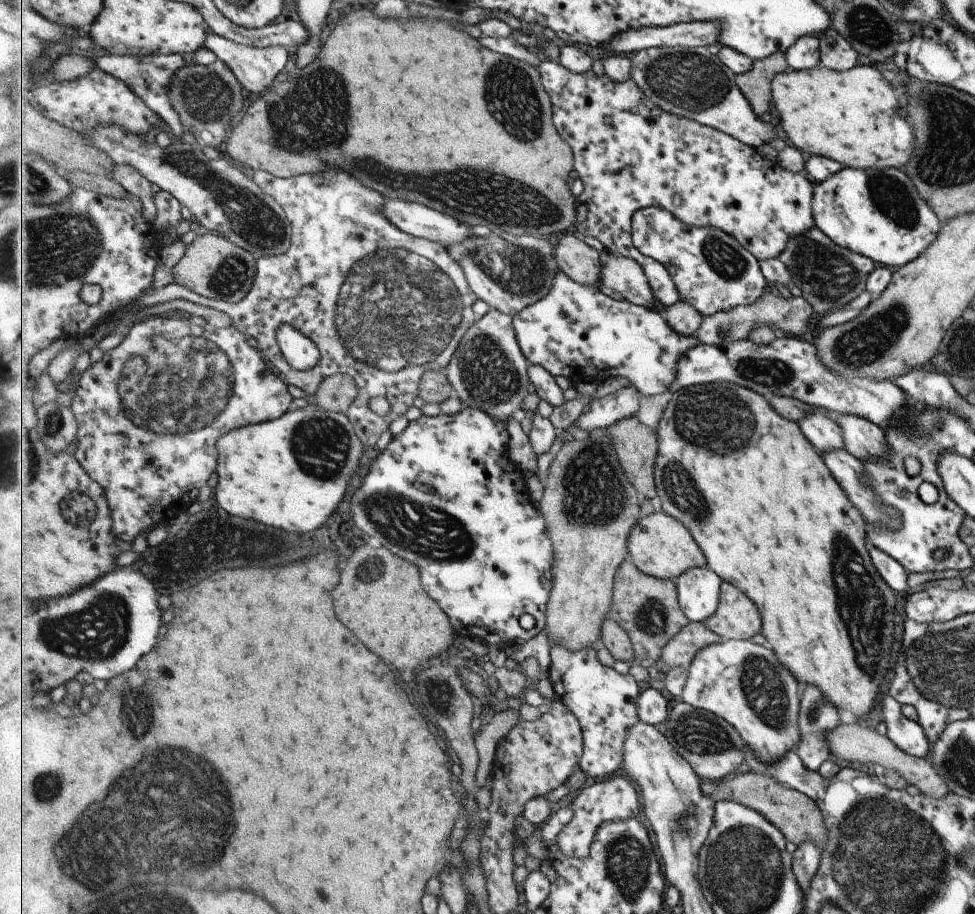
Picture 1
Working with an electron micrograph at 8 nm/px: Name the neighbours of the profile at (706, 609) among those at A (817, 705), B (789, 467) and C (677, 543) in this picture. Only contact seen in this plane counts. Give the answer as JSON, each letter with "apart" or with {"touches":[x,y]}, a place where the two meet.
{"A":"apart","B":{"touches":[716,573]},"C":{"touches":[690,569]}}

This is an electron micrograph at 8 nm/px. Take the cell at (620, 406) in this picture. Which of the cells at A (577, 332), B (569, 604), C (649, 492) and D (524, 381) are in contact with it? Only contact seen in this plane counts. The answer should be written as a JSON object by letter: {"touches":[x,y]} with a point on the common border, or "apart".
{"A":{"touches":[635,388]},"B":{"touches":[598,427]},"C":{"touches":[622,419]},"D":"apart"}

